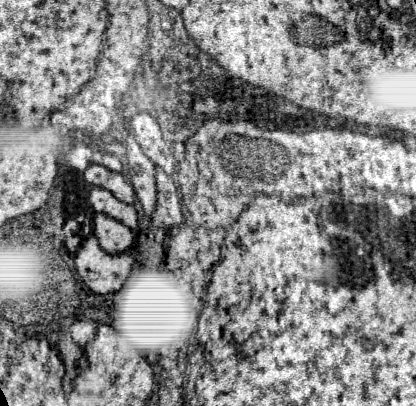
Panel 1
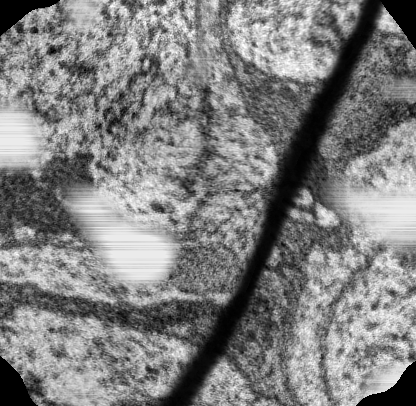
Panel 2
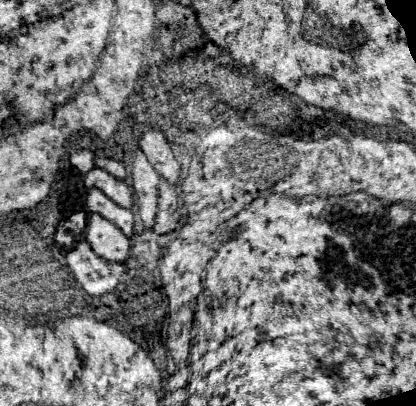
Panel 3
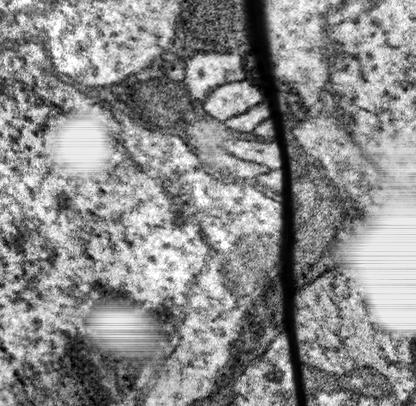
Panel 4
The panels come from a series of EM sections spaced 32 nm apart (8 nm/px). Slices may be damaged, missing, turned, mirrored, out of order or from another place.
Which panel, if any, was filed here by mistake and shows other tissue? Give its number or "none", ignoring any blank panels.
none

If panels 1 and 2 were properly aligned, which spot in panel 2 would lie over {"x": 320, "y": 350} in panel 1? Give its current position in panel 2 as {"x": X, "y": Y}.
{"x": 84, "y": 89}

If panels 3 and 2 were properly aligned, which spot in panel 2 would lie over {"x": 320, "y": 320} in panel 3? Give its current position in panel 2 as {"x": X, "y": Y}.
{"x": 86, "y": 119}

